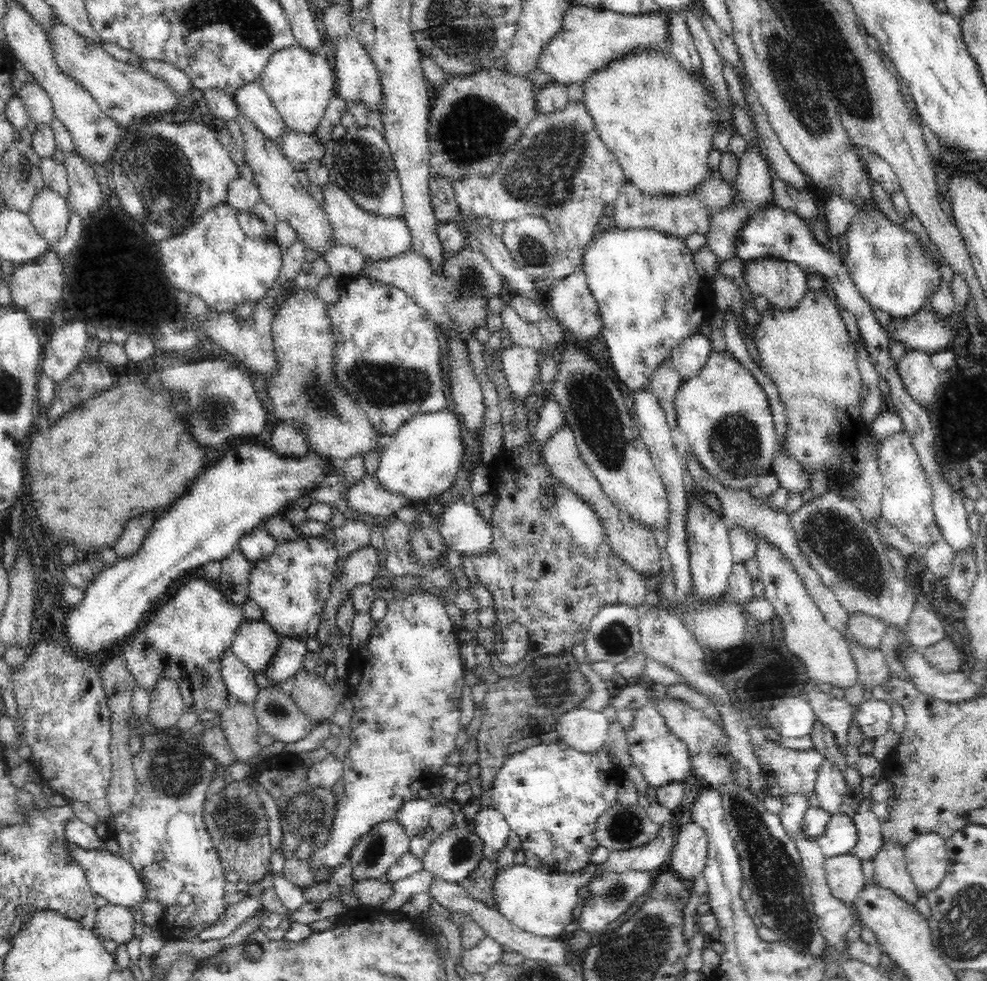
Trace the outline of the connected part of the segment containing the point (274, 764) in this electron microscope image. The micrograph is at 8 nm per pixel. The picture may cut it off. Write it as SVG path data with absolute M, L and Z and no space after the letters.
M282 752L266 760L261 760L255 767L258 782L275 797L280 810L283 836L280 853L284 856L285 878L302 890L321 884L317 876L307 866L309 857L316 848L322 847L329 838L337 808L336 798L329 788L311 785L308 769L303 767L294 754Z

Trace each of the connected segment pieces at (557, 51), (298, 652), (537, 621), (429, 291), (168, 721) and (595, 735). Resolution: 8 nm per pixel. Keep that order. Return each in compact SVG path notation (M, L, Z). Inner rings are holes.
M571 5L570 10L566 11L561 33L541 52L539 69L556 83L582 85L597 70L605 69L611 62L616 62L634 51L650 49L672 56L667 18L660 12L625 15Z
M281 637L278 650L264 673L272 682L287 683L303 668L306 654L305 641Z
M532 433L519 449L502 450L504 452L501 451L495 461L496 472L491 490L496 498L491 522L493 541L486 554L469 558L469 573L493 594L496 602L495 623L489 630L499 630L511 622L519 622L528 629L530 642L526 656L514 666L502 663L489 650L493 676L496 678L519 675L538 657L556 656L581 644L590 622L604 606L625 604L642 610L644 598L648 594L644 578L610 553L606 533L594 509L548 471L543 455L534 445Z
M467 239L468 244L461 253L446 254L443 271L439 275L432 271L430 263L422 255L412 250L383 261L366 259L355 278L364 277L403 290L424 308L440 330L454 331L462 341L467 341L469 334L474 335L478 328L487 324L489 299L507 294L502 275L490 265L482 251Z
M160 676L151 691L149 724L155 729L169 729L176 725L185 705L179 682L171 676Z
M586 708L569 710L555 724L558 740L582 754L604 749L609 721L603 711Z

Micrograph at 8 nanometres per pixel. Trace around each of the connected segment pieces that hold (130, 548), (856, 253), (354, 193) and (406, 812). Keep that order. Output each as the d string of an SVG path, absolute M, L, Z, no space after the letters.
M150 511L128 523L126 532L122 531L115 542L116 552L120 558L130 558L140 550L151 526L155 523L157 515L156 512Z
M871 203L857 212L845 235L848 248L844 264L856 288L873 309L878 308L894 319L914 319L922 309L929 308L928 298L944 280L938 266L926 256L928 247L914 232L891 222L876 203Z
M369 127L347 129L345 136L335 141L332 155L336 185L343 188L360 208L386 218L403 216L401 182L384 135Z
M418 798L402 806L400 812L398 812L397 820L404 828L406 835L412 839L414 836L423 834L431 829L430 820L433 810L434 806L428 799Z

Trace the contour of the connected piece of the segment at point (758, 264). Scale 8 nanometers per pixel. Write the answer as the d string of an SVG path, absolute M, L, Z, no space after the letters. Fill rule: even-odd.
M777 258L745 261L745 283L754 295L764 296L780 310L792 310L809 290L807 274L796 263Z

